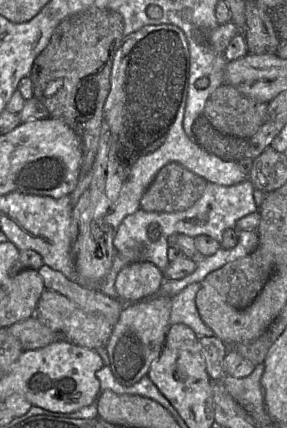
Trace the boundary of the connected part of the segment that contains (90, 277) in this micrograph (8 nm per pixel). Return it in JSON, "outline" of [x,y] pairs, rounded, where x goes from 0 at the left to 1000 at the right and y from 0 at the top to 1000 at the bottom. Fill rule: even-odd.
{"outline":[[[544,56],[505,61],[481,72],[429,89],[422,110],[397,131],[394,157],[387,166],[387,208],[376,229],[362,245],[355,299],[348,308],[345,339],[331,374],[321,388],[321,414],[310,435],[314,449],[314,481],[296,495],[296,512],[289,512],[289,530],[258,568],[258,600],[275,657],[307,668],[341,673],[345,661],[380,638],[397,600],[408,591],[397,575],[397,554],[404,540],[429,516],[429,512],[488,488],[488,467],[509,442],[519,437],[554,397],[592,379],[617,379],[672,404],[707,414],[721,425],[756,428],[780,435],[819,432],[864,414],[847,404],[833,386],[815,376],[777,374],[693,341],[683,332],[662,325],[641,306],[638,278],[659,208],[659,166],[662,166],[662,121],[659,103],[641,75],[617,61],[599,56]]]}

